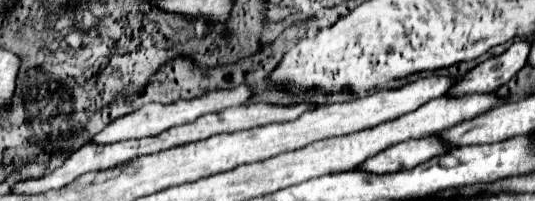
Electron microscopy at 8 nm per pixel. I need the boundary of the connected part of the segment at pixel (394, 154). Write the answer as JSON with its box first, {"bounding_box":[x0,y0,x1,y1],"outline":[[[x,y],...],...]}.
{"bounding_box":[357,137,449,175],"outline":[[[437,137],[401,141],[397,145],[391,145],[383,151],[379,151],[377,155],[369,157],[361,165],[357,165],[357,169],[365,171],[365,173],[377,173],[377,175],[405,171],[405,169],[413,169],[413,167],[429,161],[429,157],[443,153],[447,149],[449,147],[443,141],[439,141]]]}

